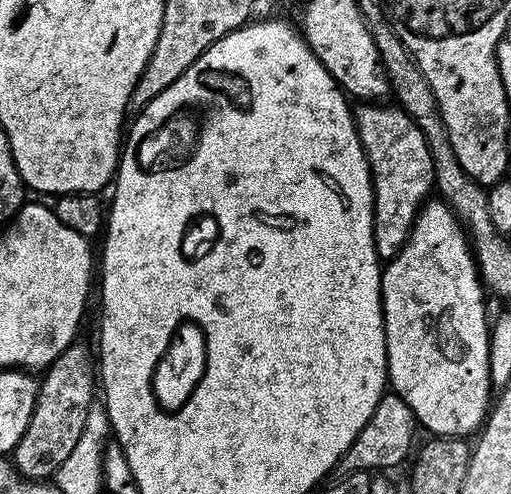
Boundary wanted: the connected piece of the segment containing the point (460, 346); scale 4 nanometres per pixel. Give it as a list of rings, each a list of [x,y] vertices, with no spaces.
[[[440,199],[426,200],[417,212],[415,223],[409,232],[407,243],[390,261],[384,262],[381,270],[381,310],[385,316],[385,346],[387,347],[387,374],[388,384],[392,392],[397,393],[411,407],[416,424],[425,429],[430,429],[430,434],[437,437],[452,437],[454,439],[468,438],[468,433],[476,434],[480,430],[490,408],[491,408],[491,386],[489,383],[489,335],[491,332],[491,321],[485,318],[485,305],[481,300],[487,296],[483,288],[483,278],[479,272],[479,261],[473,252],[468,236],[461,220],[454,214],[453,210]]]

